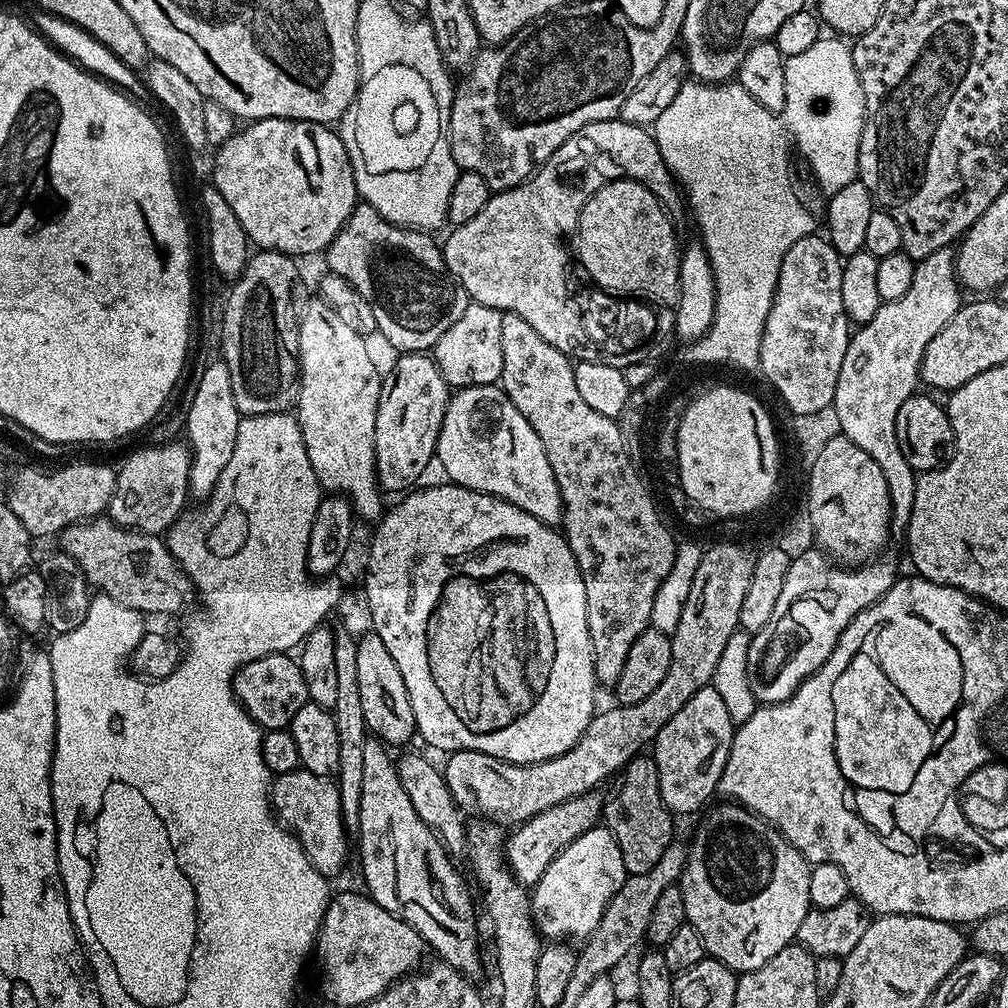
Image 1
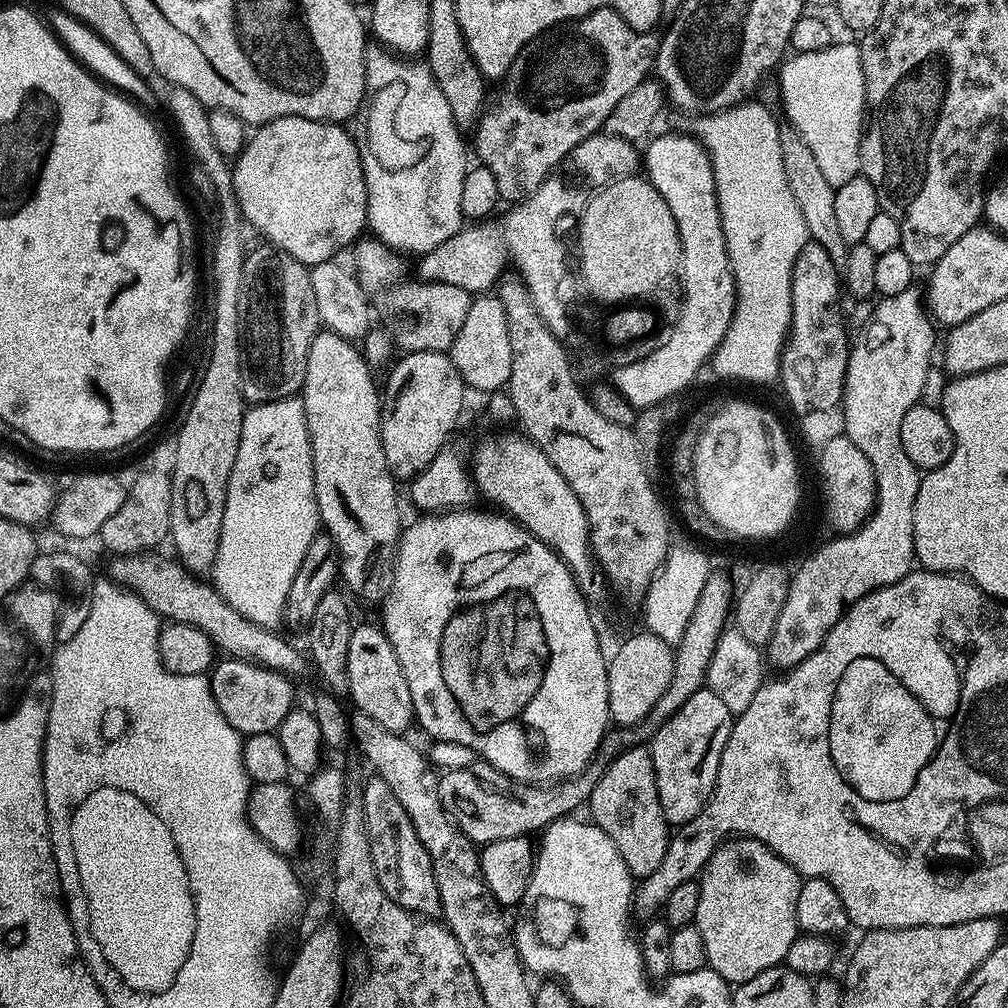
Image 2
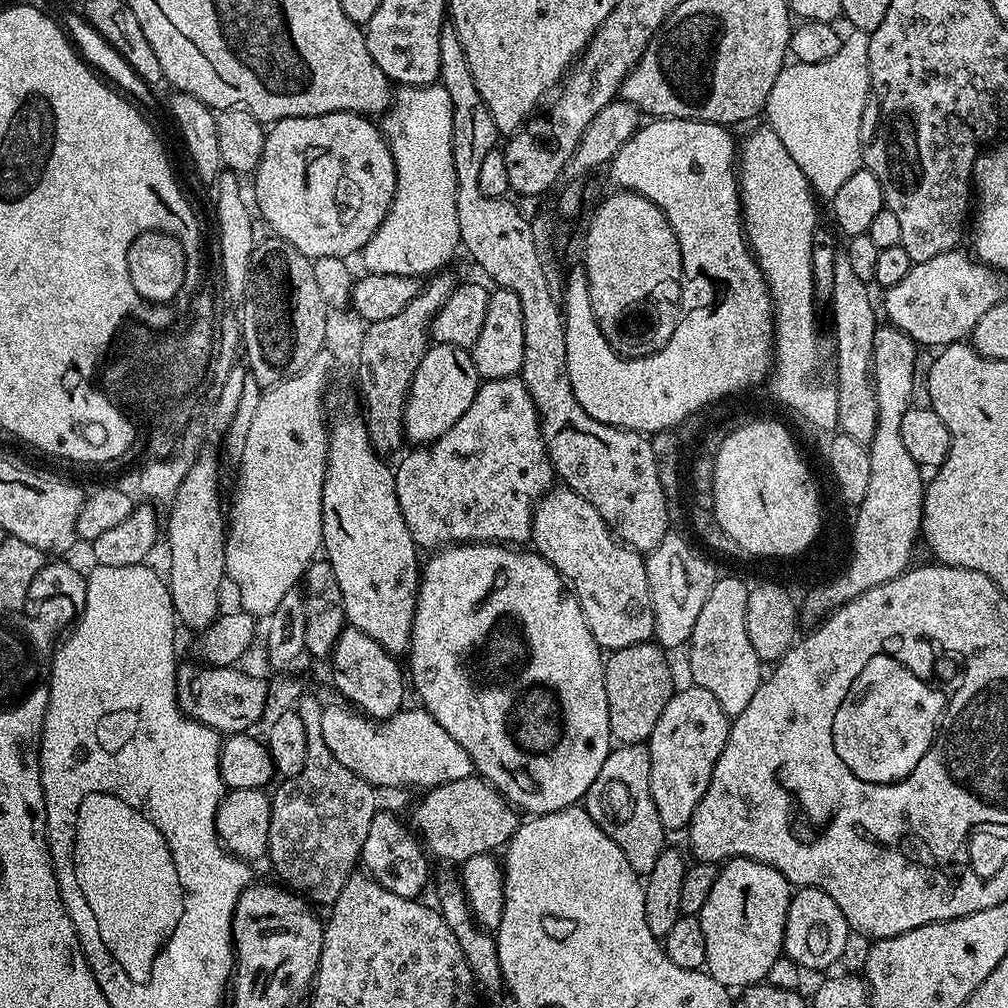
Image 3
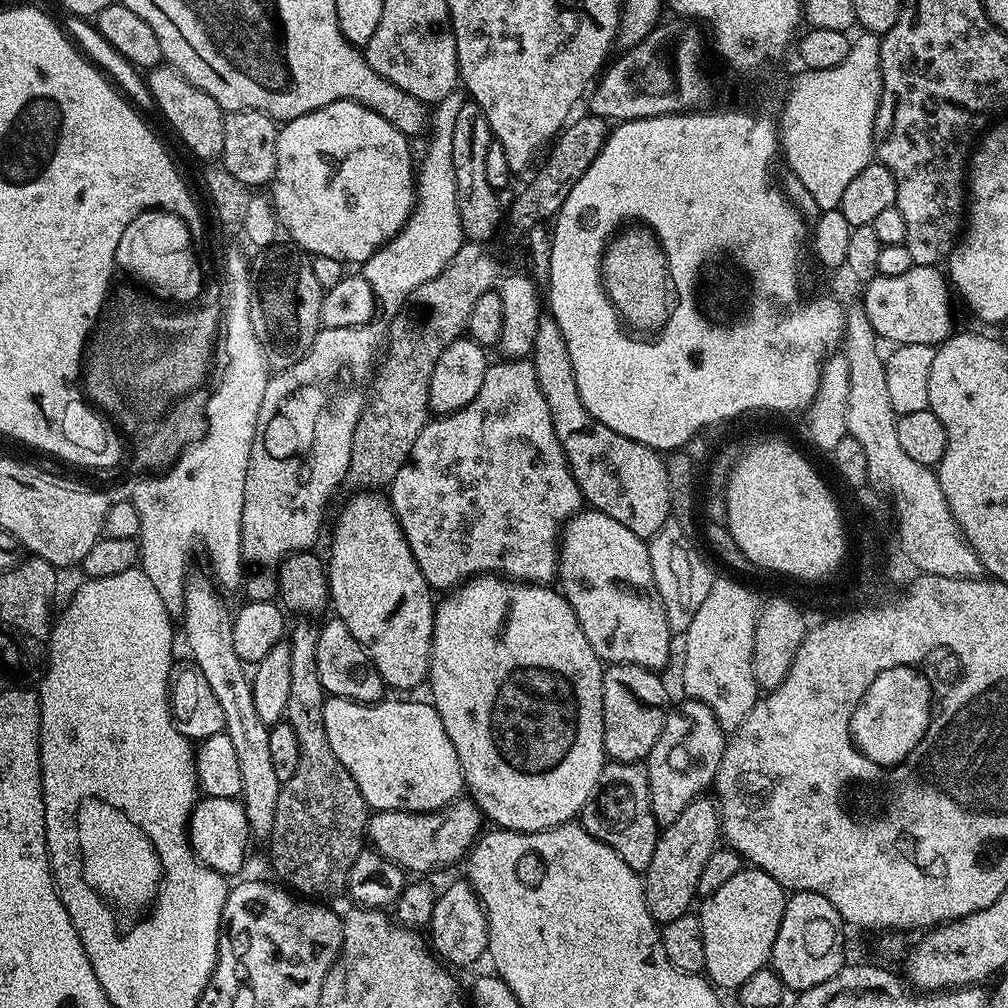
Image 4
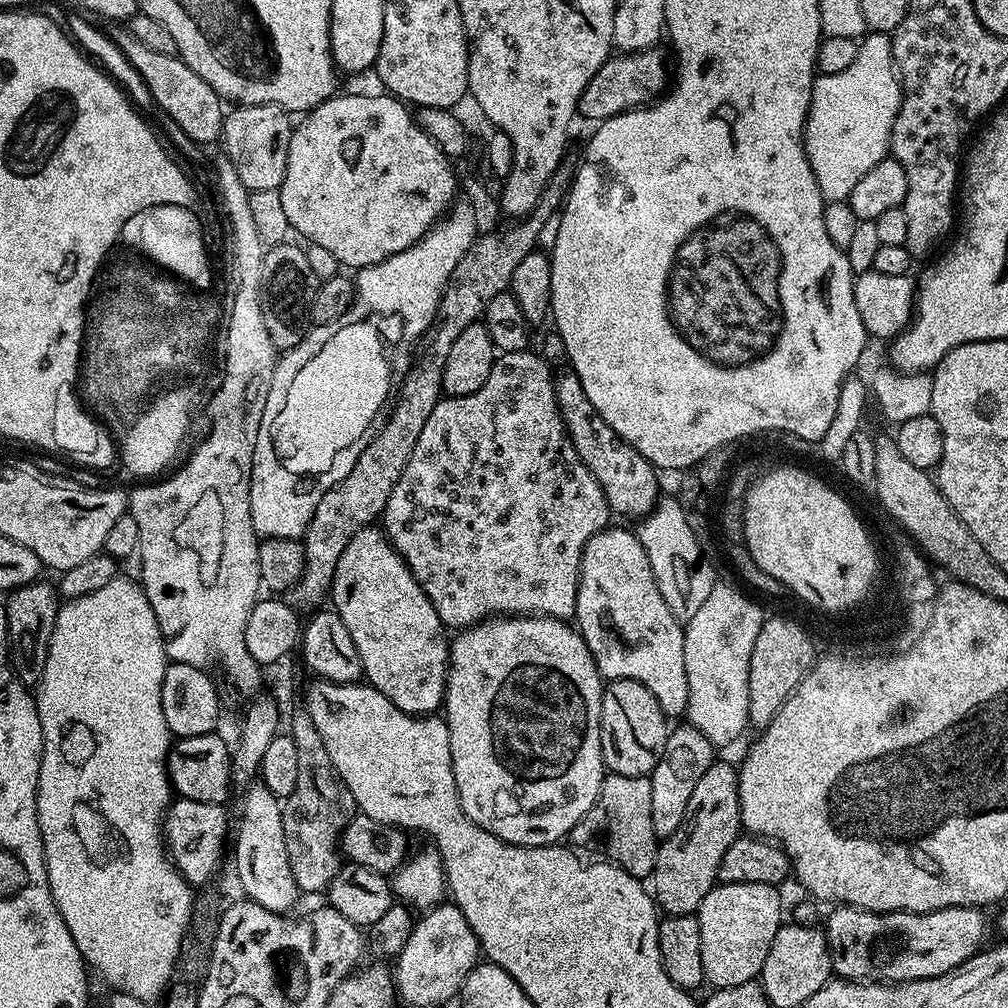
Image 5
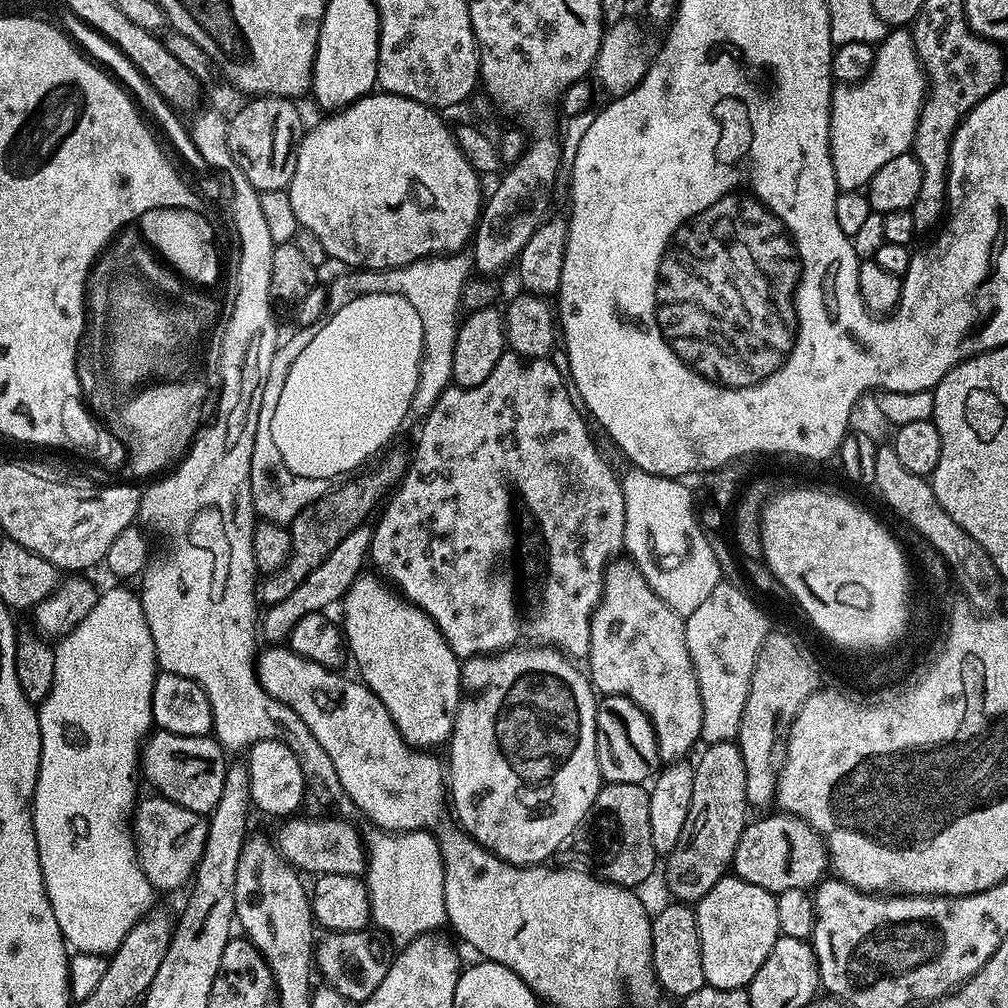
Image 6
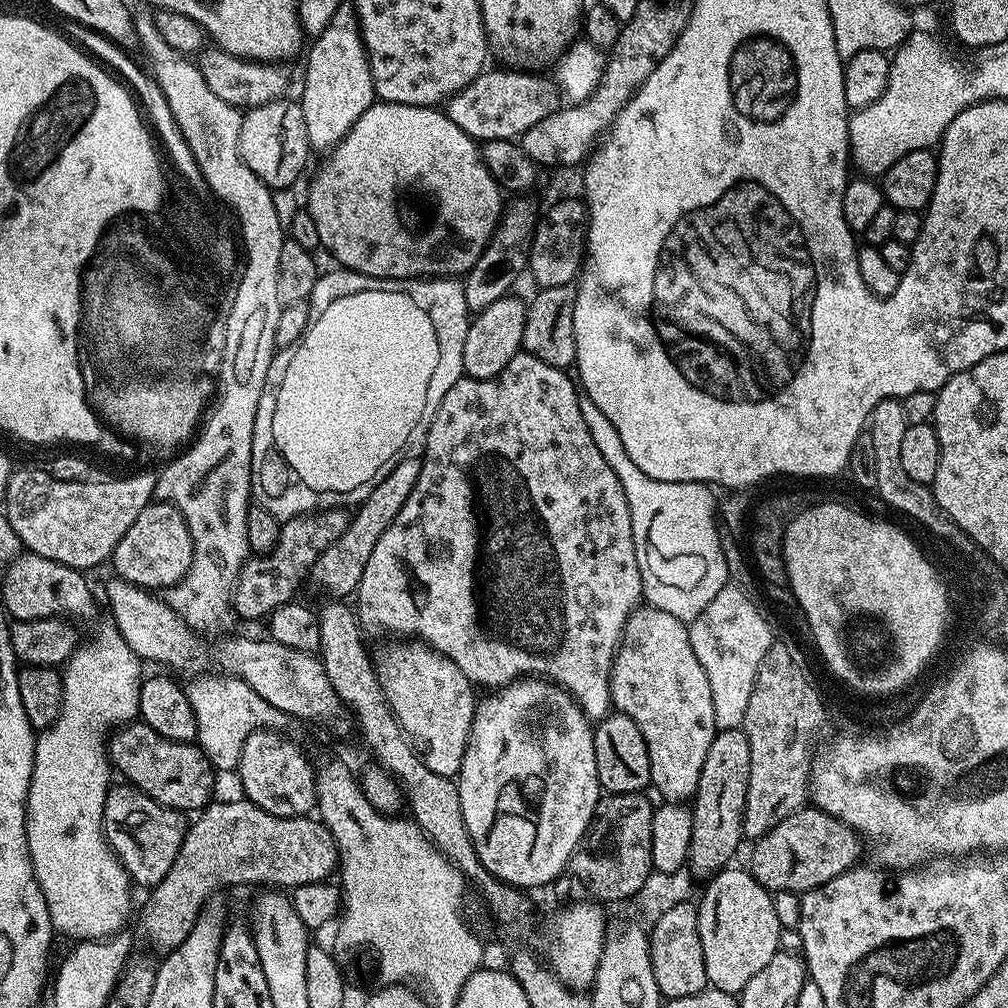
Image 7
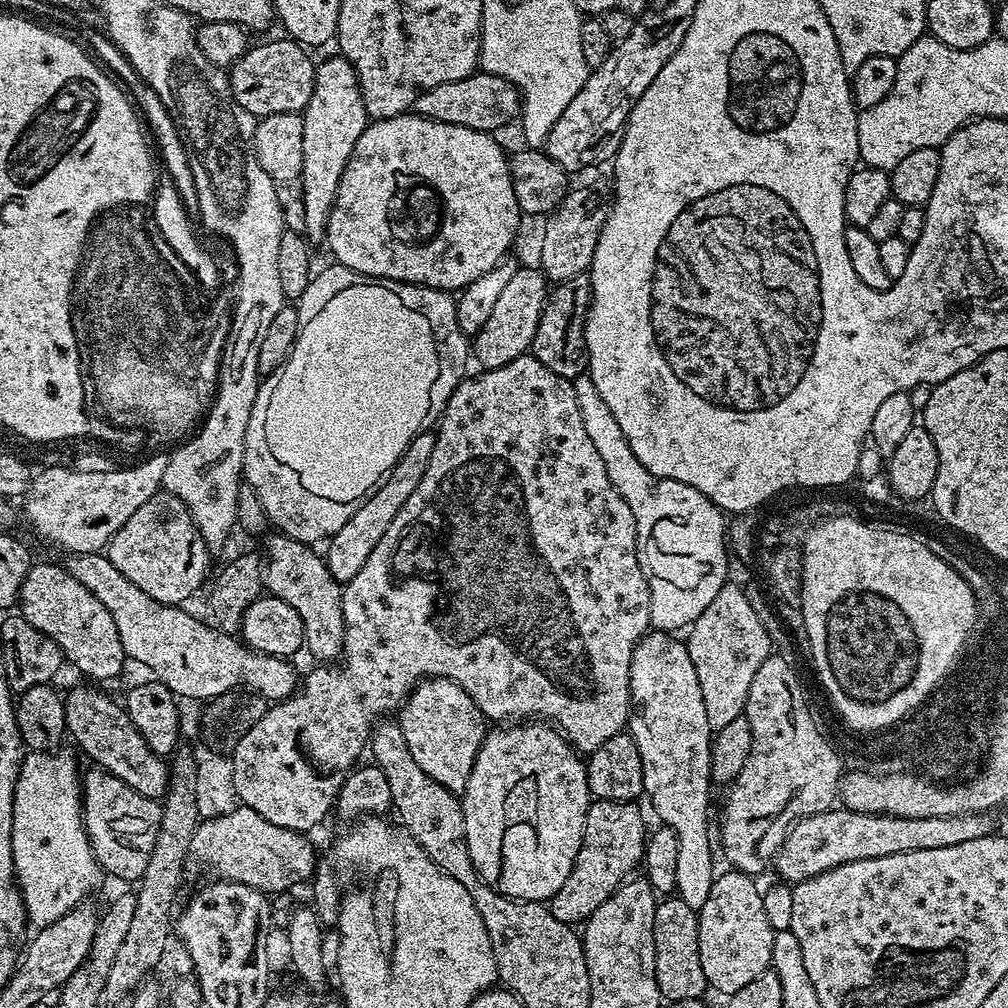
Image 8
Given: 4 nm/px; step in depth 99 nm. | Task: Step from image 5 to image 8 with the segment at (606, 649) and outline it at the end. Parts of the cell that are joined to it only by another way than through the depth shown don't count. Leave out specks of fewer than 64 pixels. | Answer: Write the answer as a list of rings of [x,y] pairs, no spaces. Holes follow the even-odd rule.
[[[652,630],[638,642],[630,664],[630,698],[632,699],[632,711],[628,718],[627,731],[632,735],[634,742],[638,746],[638,754],[642,754],[644,796],[646,800],[652,803],[652,808],[656,811],[657,818],[660,819],[659,823],[665,828],[674,830],[674,834],[678,834],[678,874],[676,875],[675,895],[682,902],[686,902],[686,906],[699,910],[706,902],[707,896],[710,895],[710,886],[714,879],[714,871],[712,872],[712,844],[714,848],[714,836],[713,833],[712,836],[708,833],[708,791],[713,791],[714,788],[711,781],[712,738],[714,730],[710,726],[710,718],[706,718],[706,702],[702,702],[702,686],[698,686],[698,674],[694,671],[694,662],[690,662],[688,645],[683,639],[676,639],[680,638],[667,632]]]

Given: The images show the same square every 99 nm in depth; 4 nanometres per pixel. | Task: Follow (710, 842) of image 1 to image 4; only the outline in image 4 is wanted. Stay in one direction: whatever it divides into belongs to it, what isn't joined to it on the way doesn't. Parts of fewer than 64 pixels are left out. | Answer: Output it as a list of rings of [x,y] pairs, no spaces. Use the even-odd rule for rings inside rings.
[[[744,866],[730,882],[718,886],[703,901],[698,915],[702,922],[702,942],[706,942],[704,972],[717,989],[739,990],[750,974],[758,974],[771,961],[785,899],[786,890],[775,878],[761,868]]]

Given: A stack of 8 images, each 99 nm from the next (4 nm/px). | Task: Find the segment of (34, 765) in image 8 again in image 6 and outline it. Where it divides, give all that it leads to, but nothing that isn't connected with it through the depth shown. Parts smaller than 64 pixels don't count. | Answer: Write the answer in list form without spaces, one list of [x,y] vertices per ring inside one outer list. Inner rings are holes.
[[[112,588],[109,592],[101,591],[96,597],[90,614],[86,614],[86,618],[82,618],[82,622],[78,622],[78,626],[74,626],[74,630],[70,630],[70,634],[59,637],[55,649],[54,686],[50,690],[50,694],[38,706],[40,733],[42,734],[42,754],[40,755],[36,789],[32,799],[34,838],[38,846],[38,862],[42,870],[46,894],[50,898],[50,906],[54,906],[54,918],[58,918],[58,926],[65,941],[77,953],[104,956],[115,952],[116,947],[122,942],[122,938],[126,938],[126,934],[130,934],[134,925],[154,908],[154,904],[152,904],[154,889],[136,857],[136,842],[132,839],[130,827],[130,821],[138,803],[136,776],[141,775],[140,750],[154,728],[152,723],[152,695],[154,694],[154,682],[158,675],[154,638],[150,634],[150,626],[144,617],[139,595],[133,589],[131,592],[128,588]]]

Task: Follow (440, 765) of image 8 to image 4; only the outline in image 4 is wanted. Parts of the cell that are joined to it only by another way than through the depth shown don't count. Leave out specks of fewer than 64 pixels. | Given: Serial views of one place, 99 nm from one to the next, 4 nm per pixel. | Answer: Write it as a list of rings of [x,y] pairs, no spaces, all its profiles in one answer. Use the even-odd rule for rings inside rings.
[[[360,490],[352,496],[344,504],[344,509],[340,512],[340,517],[336,520],[336,529],[332,532],[332,549],[326,555],[326,567],[328,569],[328,595],[330,597],[331,607],[336,607],[335,615],[340,619],[348,629],[354,634],[354,638],[359,642],[370,654],[370,658],[375,662],[378,674],[382,674],[385,685],[389,689],[401,688],[401,693],[408,694],[411,688],[416,688],[419,684],[423,685],[428,678],[428,667],[430,666],[430,654],[432,653],[432,635],[434,634],[434,618],[436,617],[436,604],[432,596],[433,589],[428,587],[426,578],[422,574],[422,570],[418,570],[418,562],[414,562],[414,554],[410,550],[410,546],[406,542],[406,538],[402,534],[402,526],[398,522],[398,518],[394,514],[391,503],[387,499],[384,500],[379,491],[376,490]]]

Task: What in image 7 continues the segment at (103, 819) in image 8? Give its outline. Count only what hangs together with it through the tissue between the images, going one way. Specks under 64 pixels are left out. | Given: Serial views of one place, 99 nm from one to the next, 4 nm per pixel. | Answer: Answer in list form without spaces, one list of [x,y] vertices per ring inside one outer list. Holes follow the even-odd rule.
[[[116,782],[109,787],[104,803],[104,836],[113,854],[128,871],[133,885],[140,887],[141,884],[144,890],[151,890],[170,874],[170,866],[174,866],[186,831],[184,820],[175,808],[162,806],[127,782]]]

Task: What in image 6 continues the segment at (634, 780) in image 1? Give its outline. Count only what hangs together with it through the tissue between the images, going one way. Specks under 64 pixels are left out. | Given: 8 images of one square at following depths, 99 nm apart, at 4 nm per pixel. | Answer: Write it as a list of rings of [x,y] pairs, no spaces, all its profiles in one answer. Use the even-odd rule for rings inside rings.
[[[605,783],[599,794],[592,800],[592,810],[586,817],[588,828],[588,860],[591,871],[602,880],[623,888],[635,889],[636,884],[644,884],[652,876],[658,857],[654,842],[650,838],[650,798],[649,789],[644,784]]]

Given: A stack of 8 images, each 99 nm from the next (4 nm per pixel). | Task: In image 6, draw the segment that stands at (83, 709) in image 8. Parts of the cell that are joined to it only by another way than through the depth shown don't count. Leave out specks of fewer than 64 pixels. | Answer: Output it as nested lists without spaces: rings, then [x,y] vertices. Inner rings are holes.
[[[156,730],[149,735],[140,750],[140,771],[145,777],[148,775],[149,782],[156,787],[153,789],[170,802],[201,814],[211,814],[218,806],[218,798],[222,798],[222,786],[226,786],[226,770],[229,763],[224,747],[211,735],[175,736]]]

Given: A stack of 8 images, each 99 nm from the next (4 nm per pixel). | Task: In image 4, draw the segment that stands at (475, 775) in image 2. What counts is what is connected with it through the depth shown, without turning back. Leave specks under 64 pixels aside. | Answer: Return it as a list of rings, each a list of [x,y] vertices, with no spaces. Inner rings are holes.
[[[457,798],[438,812],[373,811],[368,817],[366,840],[379,856],[385,856],[405,873],[428,874],[424,872],[448,868],[467,857],[481,835],[480,820],[480,807],[470,798]]]

